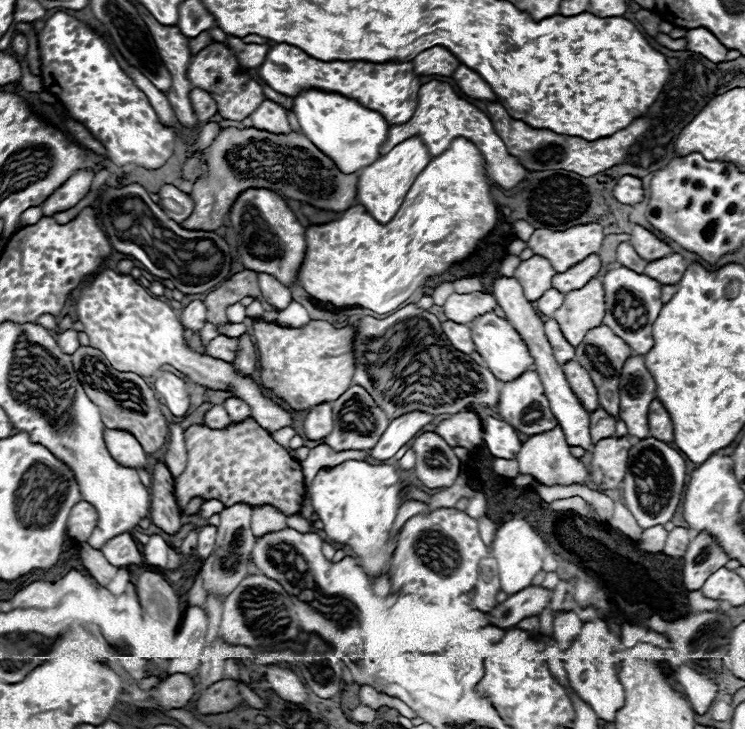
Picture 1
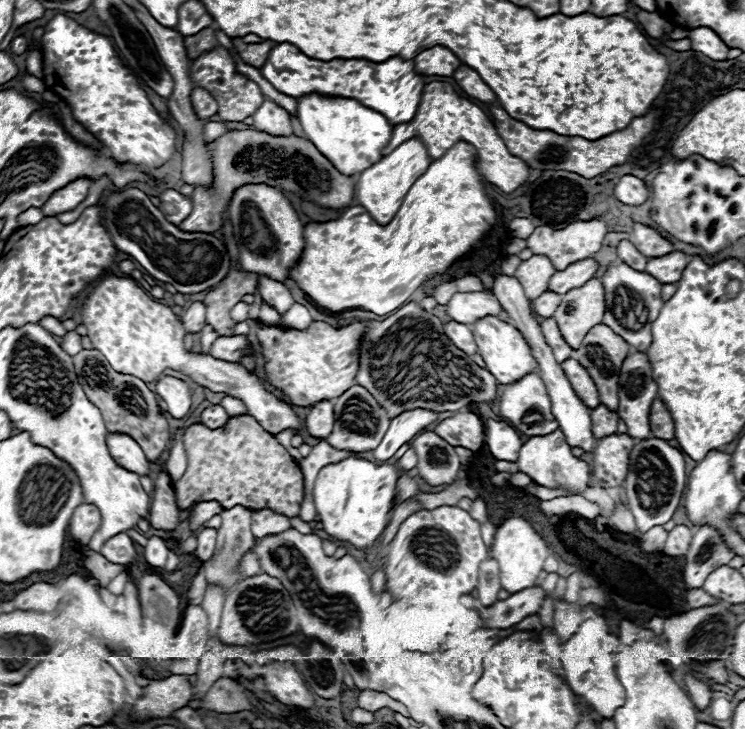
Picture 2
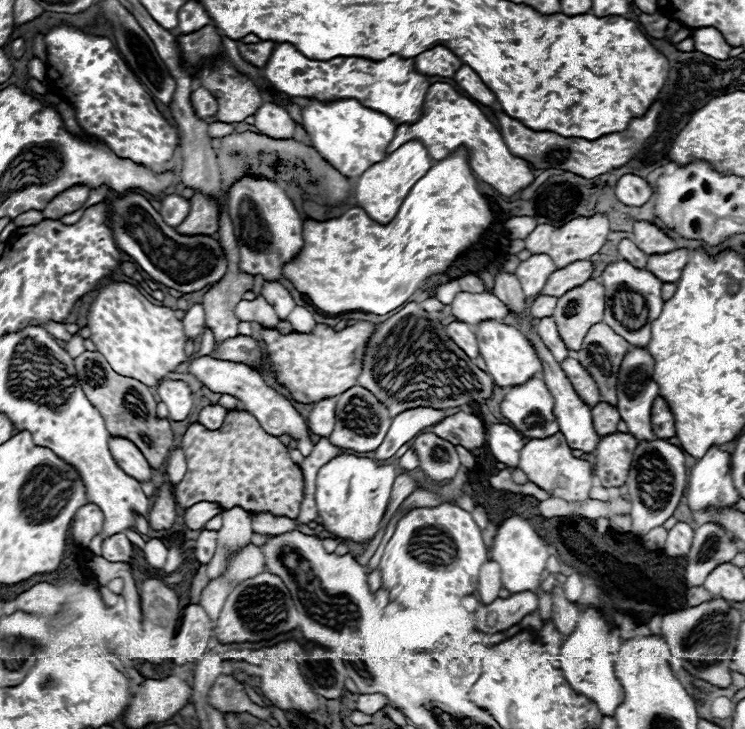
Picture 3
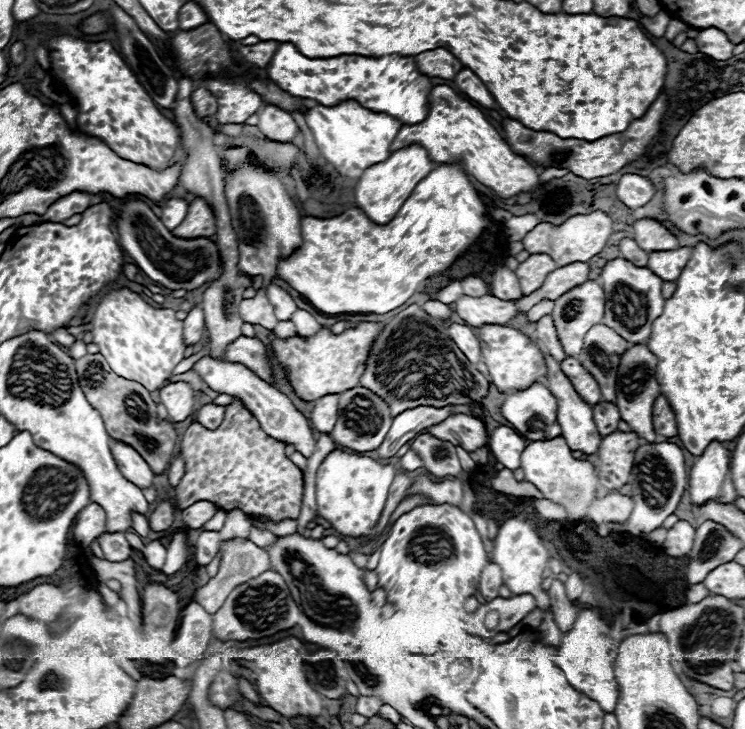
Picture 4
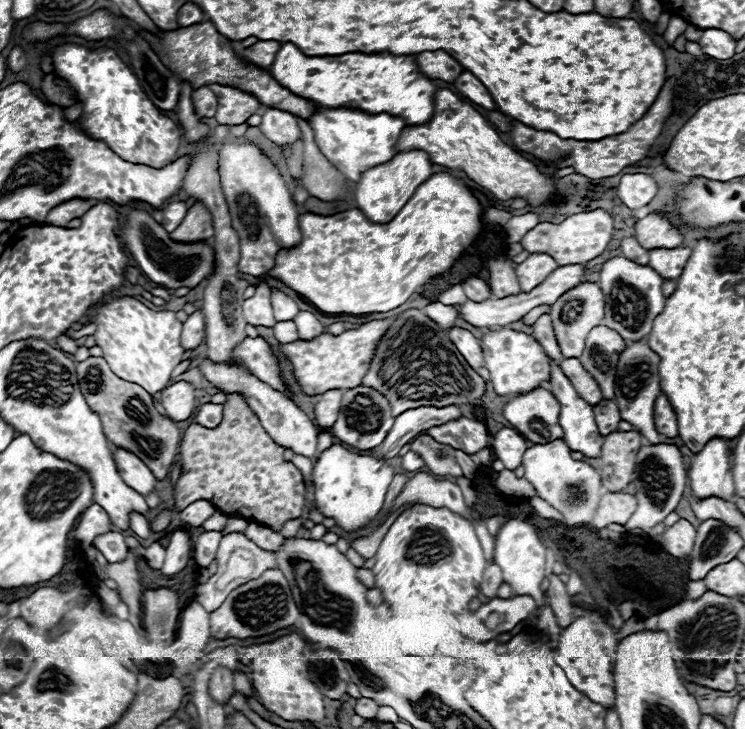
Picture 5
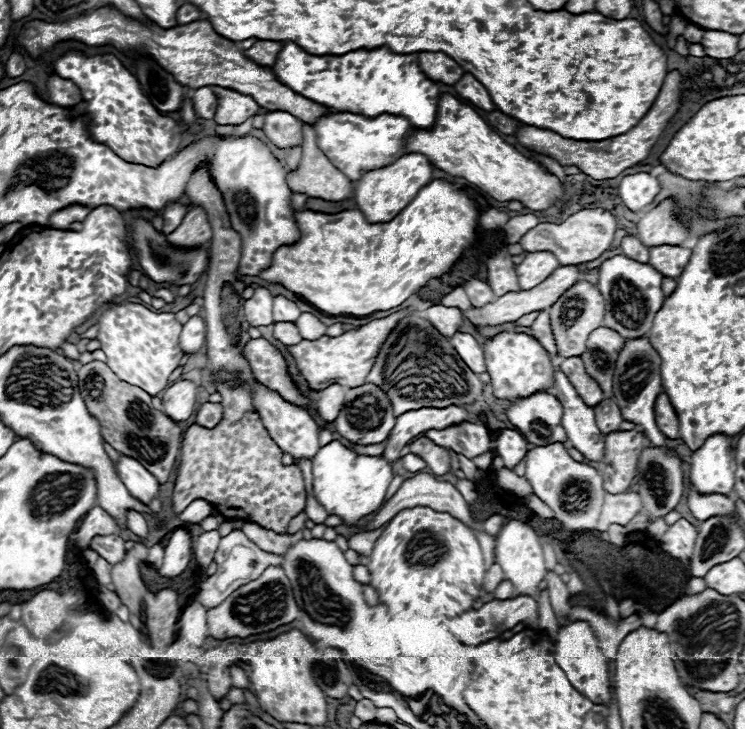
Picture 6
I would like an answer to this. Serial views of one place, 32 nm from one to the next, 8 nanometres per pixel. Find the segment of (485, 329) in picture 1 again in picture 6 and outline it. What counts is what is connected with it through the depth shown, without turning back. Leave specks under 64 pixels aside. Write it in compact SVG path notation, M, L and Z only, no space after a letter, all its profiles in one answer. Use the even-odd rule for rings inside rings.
M502 332L492 340L484 342L486 368L492 378L494 396L502 400L528 398L536 392L548 392L554 386L554 364L550 354L540 346L540 342L528 334Z

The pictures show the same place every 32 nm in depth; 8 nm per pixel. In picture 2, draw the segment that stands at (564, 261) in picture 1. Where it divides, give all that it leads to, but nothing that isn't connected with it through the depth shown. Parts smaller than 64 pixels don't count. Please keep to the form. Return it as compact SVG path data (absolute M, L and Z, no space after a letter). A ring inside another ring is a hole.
M594 218L594 220L574 220L570 222L566 228L562 230L552 230L550 226L538 226L528 238L526 238L526 248L532 250L532 254L546 254L552 262L556 270L564 270L566 266L570 266L572 262L578 260L586 260L590 256L594 256L602 244L604 238L608 234L608 226L602 218Z

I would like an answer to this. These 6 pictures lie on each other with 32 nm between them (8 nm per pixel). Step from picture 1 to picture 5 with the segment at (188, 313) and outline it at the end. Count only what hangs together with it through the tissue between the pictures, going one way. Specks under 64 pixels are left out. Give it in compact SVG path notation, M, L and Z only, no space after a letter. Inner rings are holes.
M194 312L188 316L182 328L182 348L184 350L194 350L204 342L206 336L206 326L204 326L204 316L202 312Z

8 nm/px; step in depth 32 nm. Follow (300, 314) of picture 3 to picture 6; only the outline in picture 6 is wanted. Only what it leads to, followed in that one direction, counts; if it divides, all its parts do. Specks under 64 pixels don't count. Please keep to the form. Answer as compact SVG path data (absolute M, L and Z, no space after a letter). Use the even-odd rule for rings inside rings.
M304 312L302 318L298 318L295 324L300 330L300 336L304 340L316 340L316 338L326 334L326 326L310 312Z

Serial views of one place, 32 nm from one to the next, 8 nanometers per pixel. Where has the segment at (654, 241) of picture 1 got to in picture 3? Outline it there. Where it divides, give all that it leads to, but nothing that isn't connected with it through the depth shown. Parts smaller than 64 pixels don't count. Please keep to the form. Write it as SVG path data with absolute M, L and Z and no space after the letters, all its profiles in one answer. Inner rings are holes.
M646 220L634 222L634 238L632 240L648 256L670 252L676 248L676 242L662 228L658 228L656 224L646 222Z

